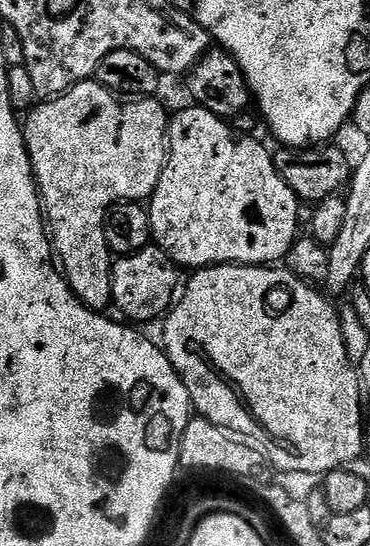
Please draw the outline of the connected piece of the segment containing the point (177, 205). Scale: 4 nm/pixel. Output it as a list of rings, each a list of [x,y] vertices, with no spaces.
[[[189,104],[186,110],[175,113],[169,119],[169,137],[167,139],[167,157],[165,167],[159,176],[159,184],[154,188],[151,197],[147,202],[149,211],[149,233],[152,241],[162,250],[171,256],[171,260],[177,263],[178,267],[190,266],[190,271],[204,270],[206,266],[269,266],[277,264],[284,259],[285,254],[291,248],[291,244],[297,241],[297,206],[299,200],[295,192],[281,179],[277,171],[277,163],[272,153],[265,151],[265,146],[253,136],[242,136],[233,129],[226,119],[207,112],[203,107],[196,104]]]

